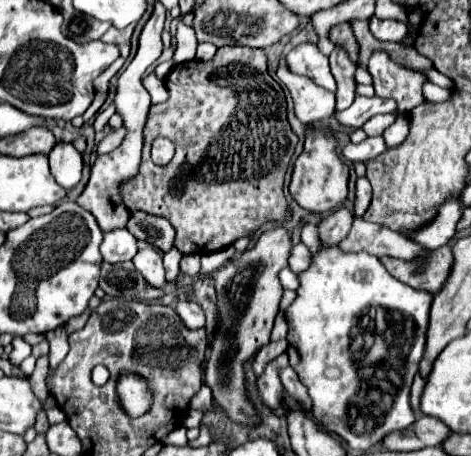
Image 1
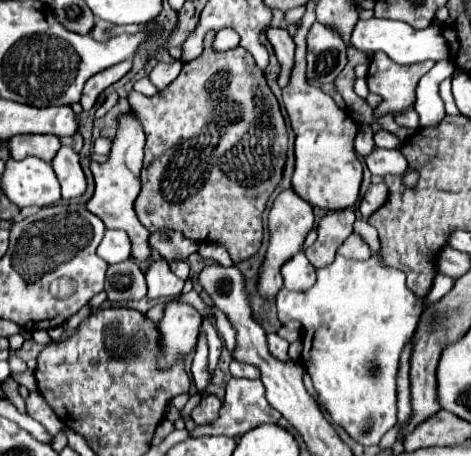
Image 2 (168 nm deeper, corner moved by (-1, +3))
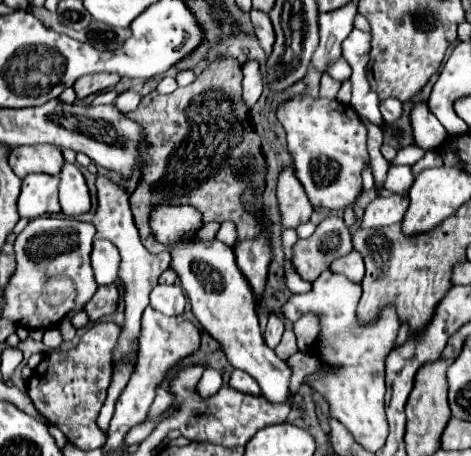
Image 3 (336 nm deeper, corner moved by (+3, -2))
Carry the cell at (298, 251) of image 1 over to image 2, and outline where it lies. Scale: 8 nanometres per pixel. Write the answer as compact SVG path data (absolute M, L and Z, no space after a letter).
M340 209L340 211L328 211L322 221L318 223L318 239L316 243L306 249L308 261L320 269L334 261L336 249L344 243L344 239L352 233L354 225L354 211L352 209Z

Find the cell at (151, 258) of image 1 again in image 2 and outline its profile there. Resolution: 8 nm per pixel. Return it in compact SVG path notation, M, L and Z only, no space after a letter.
M152 259L146 271L150 299L174 299L182 293L184 281L178 279L164 259Z

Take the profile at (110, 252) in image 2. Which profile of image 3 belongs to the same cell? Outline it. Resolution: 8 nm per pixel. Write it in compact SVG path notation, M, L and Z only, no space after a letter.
M94 240L92 248L92 268L98 284L116 282L120 270L120 254L116 246L108 240Z

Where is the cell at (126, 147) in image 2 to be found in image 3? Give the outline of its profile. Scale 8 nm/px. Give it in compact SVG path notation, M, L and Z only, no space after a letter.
M98 176L96 178L96 188L98 188L98 210L94 214L94 226L96 226L96 238L106 238L110 240L122 256L120 262L120 274L118 278L122 280L124 286L124 302L126 302L126 322L120 334L120 342L116 346L116 360L122 360L126 356L132 356L134 344L132 340L138 336L140 330L140 318L144 308L148 306L148 294L152 292L152 288L158 284L158 276L170 266L170 252L162 252L162 254L150 254L142 242L140 242L140 234L134 226L134 218L130 212L130 194L126 190L126 186L112 182L108 176Z

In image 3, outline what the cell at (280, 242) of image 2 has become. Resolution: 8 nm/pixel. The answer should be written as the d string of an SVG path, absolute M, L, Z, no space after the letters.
M284 168L278 178L278 208L282 216L282 230L298 228L310 220L312 206L292 168Z

